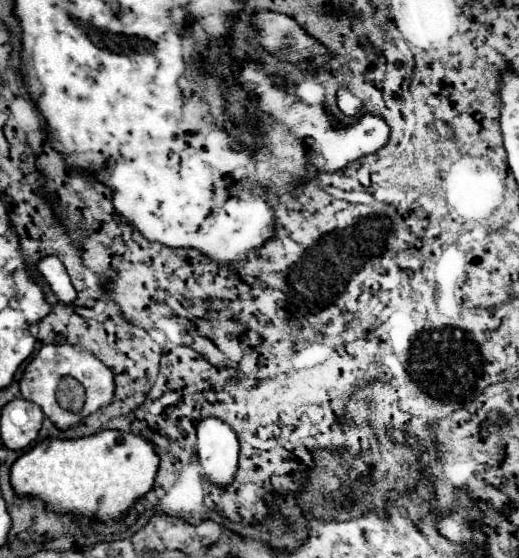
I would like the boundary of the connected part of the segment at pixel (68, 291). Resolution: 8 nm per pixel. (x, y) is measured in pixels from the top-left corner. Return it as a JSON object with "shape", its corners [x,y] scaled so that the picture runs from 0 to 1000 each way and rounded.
{"shape":[[[87,461],[87,464],[79,464],[75,475],[71,475],[71,482],[75,482],[75,489],[83,493],[83,500],[102,518],[102,525],[110,529],[110,536],[118,543],[133,547],[133,543],[145,539],[148,525],[145,525],[145,518],[137,511],[137,500],[133,500],[129,486],[125,486],[125,475],[110,461]]]}

